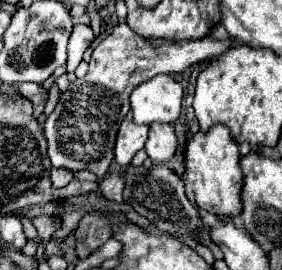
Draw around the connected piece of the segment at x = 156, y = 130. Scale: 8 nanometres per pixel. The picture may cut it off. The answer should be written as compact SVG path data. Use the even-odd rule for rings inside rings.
M162 122L150 124L146 152L154 162L168 162L176 152L176 144L178 140L172 124L162 124Z

